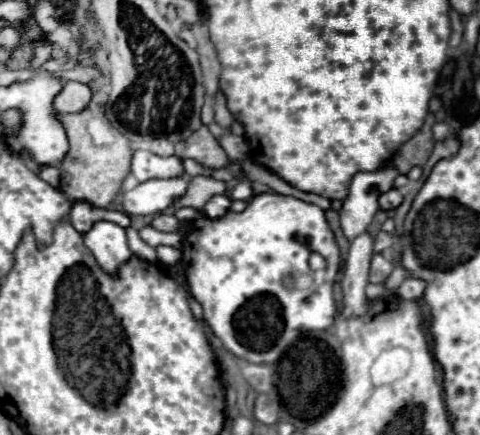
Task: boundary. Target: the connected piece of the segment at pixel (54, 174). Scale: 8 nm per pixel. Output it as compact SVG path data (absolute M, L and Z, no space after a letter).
M41 167L39 177L41 177L43 181L47 181L49 185L53 185L55 189L61 187L61 181L59 181L59 169L55 169L55 167Z

